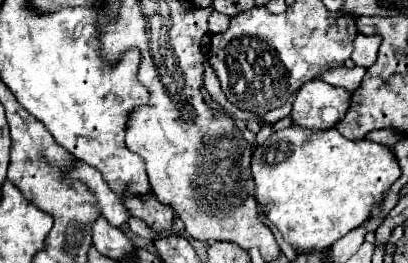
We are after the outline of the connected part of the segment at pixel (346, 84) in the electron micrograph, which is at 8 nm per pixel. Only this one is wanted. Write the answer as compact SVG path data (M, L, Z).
M355 66L355 68L339 68L339 70L329 70L323 74L323 82L331 84L331 86L339 86L339 88L345 88L347 92L355 92L361 84L365 76L365 70Z

